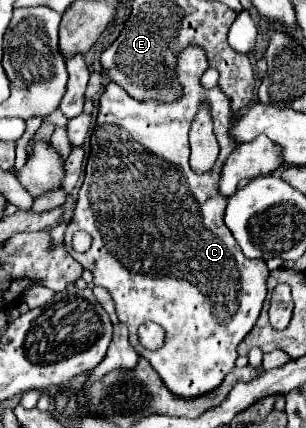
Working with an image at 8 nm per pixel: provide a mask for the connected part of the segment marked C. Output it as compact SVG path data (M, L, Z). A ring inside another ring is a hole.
M189 46L185 48L185 52L181 52L179 56L179 62L177 62L177 80L181 82L183 86L183 98L181 100L175 100L173 104L157 104L157 102L137 102L133 100L121 86L109 82L105 86L105 90L101 92L101 98L99 98L99 114L97 114L97 122L95 122L95 130L91 134L91 154L89 154L89 162L87 162L87 168L85 168L85 180L83 180L83 186L79 190L79 200L77 200L77 206L75 206L75 212L73 212L73 220L69 222L67 226L67 232L65 232L65 248L67 252L79 262L83 264L87 270L93 272L93 284L95 286L105 286L113 300L115 300L115 306L117 306L117 316L121 322L125 322L131 330L129 334L129 340L133 344L133 348L139 352L139 356L147 358L151 362L151 366L155 368L155 372L161 376L161 380L167 384L167 388L171 392L177 392L177 396L201 396L201 392L209 392L213 388L217 388L217 384L221 384L221 380L225 378L225 374L235 366L235 360L237 360L237 344L249 334L249 330L253 328L253 324L257 322L257 316L261 312L261 306L263 306L263 298L267 294L267 278L269 278L269 270L265 266L265 260L249 260L247 256L243 256L241 248L237 248L237 242L233 240L233 234L229 232L229 228L225 228L225 222L221 220L223 212L225 212L225 196L221 196L217 192L217 176L219 176L219 170L221 170L221 164L225 162L225 156L229 156L229 152L237 146L233 144L233 140L229 140L229 128L231 128L231 108L229 108L229 100L227 96L219 90L219 86L211 88L211 90L205 90L201 84L199 84L199 78L201 74L207 70L207 60L205 60L205 52L201 52L201 48L197 46ZM201 106L209 106L211 112L213 112L213 132L215 132L215 138L219 142L219 156L213 164L211 170L203 172L203 174L197 174L191 170L189 166L189 138L187 138L187 132L191 128L191 122L195 118L195 114L199 112ZM75 230L85 230L93 236L93 246L85 252L85 254L79 254L73 250L71 246L71 236ZM145 322L157 322L159 326L163 326L165 330L165 342L163 342L163 348L159 350L145 350L141 344L139 344L139 338L137 338L137 326L145 324Z

